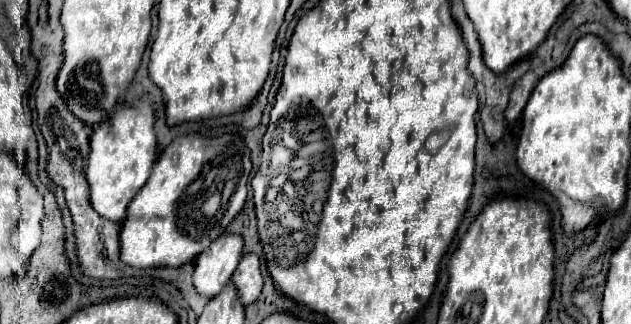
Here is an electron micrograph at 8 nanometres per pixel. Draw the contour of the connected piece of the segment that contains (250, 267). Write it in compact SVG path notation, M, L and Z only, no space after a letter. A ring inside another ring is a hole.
M256 254L242 256L238 268L232 274L232 282L240 294L244 306L252 304L262 292L262 274L260 274L260 258Z

